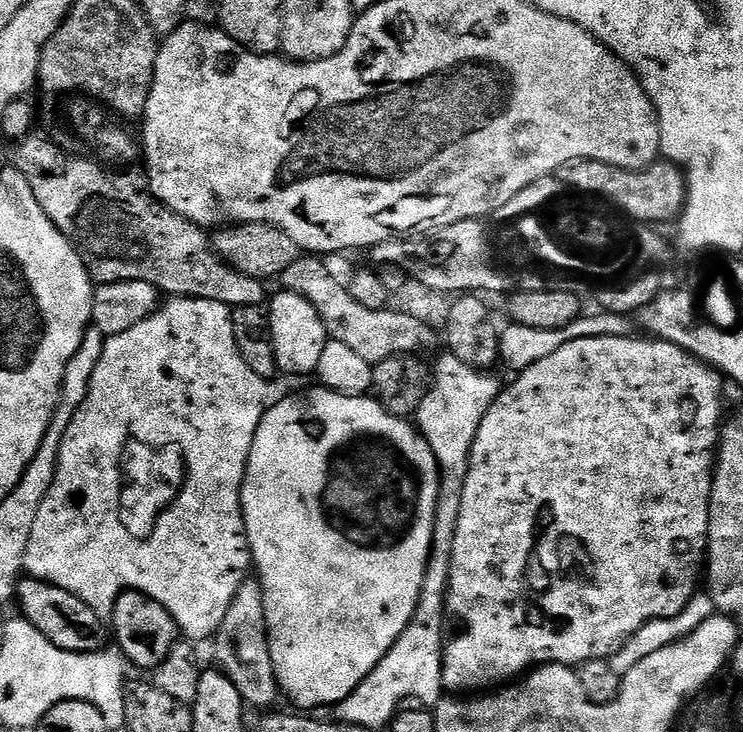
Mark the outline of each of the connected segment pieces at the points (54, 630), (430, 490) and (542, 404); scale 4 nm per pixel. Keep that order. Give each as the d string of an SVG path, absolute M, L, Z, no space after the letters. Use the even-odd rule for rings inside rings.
M24 578L16 586L14 600L15 603L20 603L19 615L23 620L30 622L30 626L34 626L42 638L58 646L58 650L102 652L109 643L110 632L105 621L104 624L100 621L103 620L101 613L90 610L90 606L82 602L82 598L70 594L70 590L62 590L41 580Z
M316 386L313 392L300 392L297 396L288 396L285 400L278 401L277 404L275 401L264 413L258 426L258 434L254 434L254 446L250 450L242 482L240 505L248 545L252 548L254 572L264 591L268 645L274 662L276 681L280 684L281 693L285 697L289 696L297 704L297 709L316 710L312 708L341 704L368 677L370 670L374 670L374 666L378 666L378 662L386 658L394 642L398 642L398 638L406 630L420 601L420 591L432 553L434 514L439 493L440 467L434 458L434 450L430 450L424 435L405 417L387 412L380 405L380 401L371 395L343 396L340 392L331 392L328 388Z
M636 334L631 336L599 336L598 338L578 338L574 342L566 342L566 346L554 350L554 354L534 362L534 366L525 368L523 372L519 373L515 377L516 381L509 388L507 385L497 396L495 402L490 406L486 418L482 418L482 426L478 426L478 434L474 438L474 446L470 450L470 466L466 474L466 487L462 489L462 510L458 510L458 530L454 530L454 546L450 558L446 608L450 613L451 623L452 620L456 623L456 628L460 633L457 636L449 635L444 645L442 678L444 679L445 689L449 693L472 694L477 690L488 690L493 686L515 681L521 674L546 664L579 666L588 660L608 660L631 636L638 634L638 630L642 630L642 626L646 626L651 620L665 620L682 614L684 607L692 601L693 596L697 595L696 583L699 580L701 583L702 569L705 567L708 551L708 523L710 522L710 494L712 493L714 461L720 443L722 421L725 419L726 401L724 399L722 376L711 364L704 363L697 356L691 356L689 352L674 346L670 342L655 338L639 340L638 336Z

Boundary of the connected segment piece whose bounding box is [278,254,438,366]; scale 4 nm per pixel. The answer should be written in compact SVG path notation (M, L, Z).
M304 254L278 277L279 283L289 292L298 292L305 296L318 310L322 322L326 326L329 337L338 342L346 342L350 350L355 350L366 362L373 366L381 364L391 356L411 356L425 354L436 344L438 332L435 332L424 320L411 316L408 312L392 312L393 310L370 310L367 306L358 306L354 298L350 298L347 288L338 286L330 274L326 274L323 259L316 254Z

